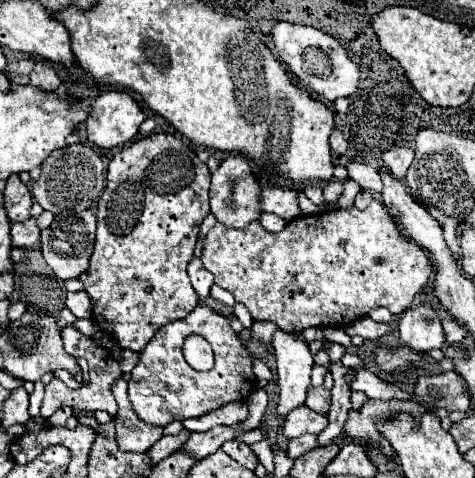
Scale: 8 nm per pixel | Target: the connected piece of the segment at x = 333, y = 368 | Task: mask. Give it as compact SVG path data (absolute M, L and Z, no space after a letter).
M342 362L330 364L330 374L334 376L334 388L332 388L332 404L328 412L328 426L324 432L318 434L320 446L332 444L332 440L344 430L344 422L348 420L348 414L352 410L350 406L350 384L346 382L346 376L352 374L352 368L346 368Z

